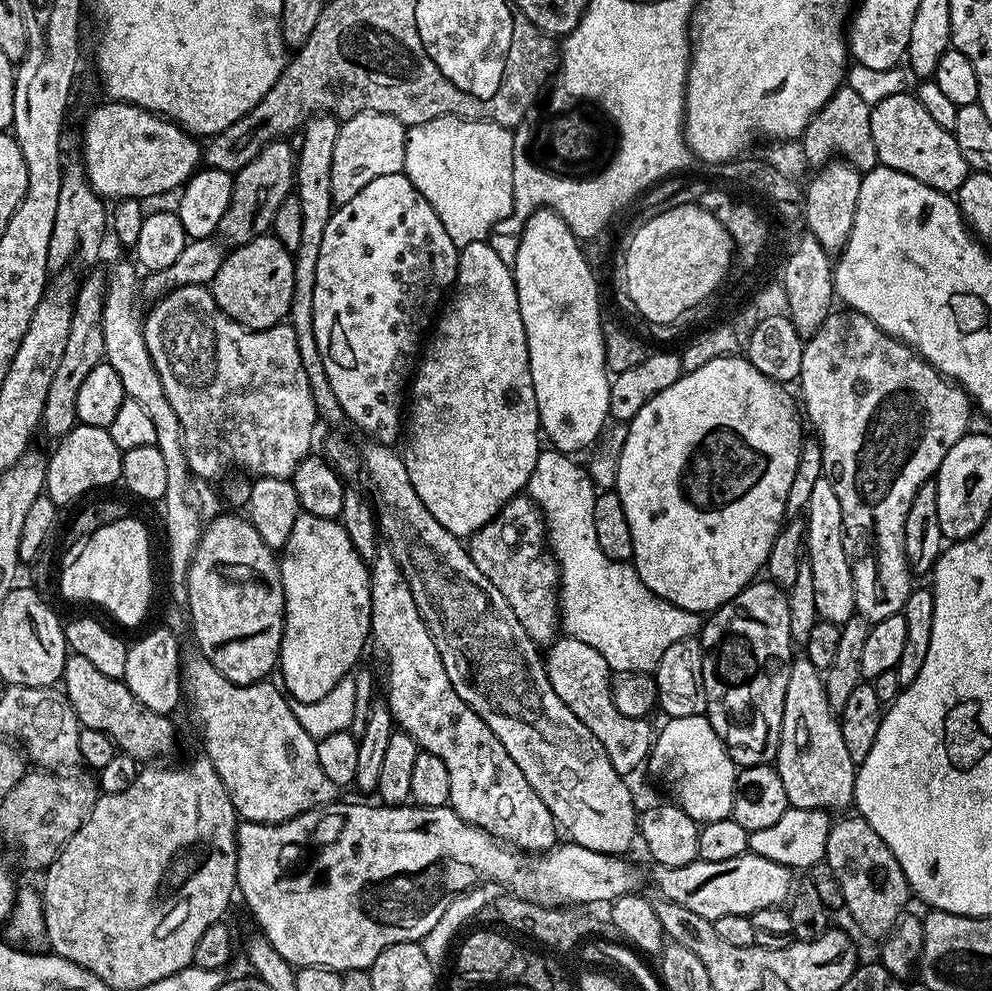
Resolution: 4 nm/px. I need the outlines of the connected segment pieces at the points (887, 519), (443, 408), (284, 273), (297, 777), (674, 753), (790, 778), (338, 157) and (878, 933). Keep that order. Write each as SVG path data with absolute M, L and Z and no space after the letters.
M833 310L828 313L826 322L822 322L820 329L807 337L804 341L804 353L802 354L802 370L798 381L800 392L804 395L802 408L806 413L806 420L816 427L815 435L818 437L822 458L824 459L823 475L834 486L834 494L838 494L838 502L842 505L842 518L845 529L852 528L872 528L872 544L876 547L876 578L880 590L857 589L856 610L859 615L864 616L869 622L875 622L882 618L901 615L906 606L906 598L911 594L914 587L914 576L908 566L908 559L904 553L904 527L906 526L906 514L910 510L910 502L914 494L927 480L935 477L940 469L942 458L968 431L968 420L970 417L970 397L959 384L951 381L946 376L940 375L938 369L927 364L921 356L916 355L907 344L900 340L895 340L893 336L887 336L880 327L870 318L859 314L853 314L848 310Z
M479 240L468 243L459 249L459 266L456 268L456 283L454 285L456 297L448 309L443 309L442 315L435 321L436 337L432 345L423 353L422 359L417 365L411 386L410 405L408 408L408 419L406 422L406 450L403 457L410 476L411 485L417 491L423 505L430 510L434 518L442 523L450 533L461 538L470 538L473 533L482 528L488 521L501 511L515 497L519 495L528 484L530 474L533 473L534 463L542 451L540 415L537 414L537 399L534 398L533 378L529 368L528 343L526 342L525 327L522 325L521 307L518 306L517 288L515 275L511 267L504 262L503 258L490 246L489 241Z
M257 234L250 242L237 244L225 255L210 291L214 302L243 328L266 330L281 323L294 298L293 253L271 234Z
M193 654L182 664L182 688L186 693L186 704L192 707L204 735L203 755L207 756L214 770L218 770L218 778L222 778L241 821L281 824L306 810L331 804L337 799L338 785L330 782L330 778L322 774L322 766L318 766L316 741L302 730L302 722L298 722L292 713L289 697L277 685L276 689L272 682L235 684L222 678L205 656Z
M707 715L690 718L668 718L664 729L655 733L646 769L652 776L672 787L675 803L697 822L726 820L732 815L732 791L738 766L718 738Z
M807 658L792 662L774 767L782 778L782 786L786 786L786 798L793 808L833 810L853 803L858 765L850 762L846 742L842 742L837 713L826 698L824 677Z
M363 112L343 121L338 130L338 142L334 142L334 162L330 165L330 190L333 205L350 202L362 186L382 178L382 174L398 174L404 171L408 128L390 114Z
M851 815L845 820L838 821L837 819L831 825L829 837L826 838L824 860L830 866L830 870L834 870L834 878L838 878L838 886L842 886L842 898L846 912L852 915L853 922L870 939L880 942L892 931L892 927L900 921L900 917L905 915L907 908L904 907L908 904L908 896L910 900L908 879L902 866L898 866L898 858L894 858L890 846L886 846L882 838L878 838L878 830L874 830L874 826L870 826L870 822L866 822L863 816Z

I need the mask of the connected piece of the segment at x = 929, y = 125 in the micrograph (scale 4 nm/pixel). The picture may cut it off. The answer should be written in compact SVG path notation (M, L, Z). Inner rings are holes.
M899 92L871 105L871 110L870 134L883 167L910 174L910 178L918 178L918 182L939 192L955 194L959 190L970 171L966 158L962 158L962 150L958 150L956 137L926 114L926 106L922 106L915 95Z

